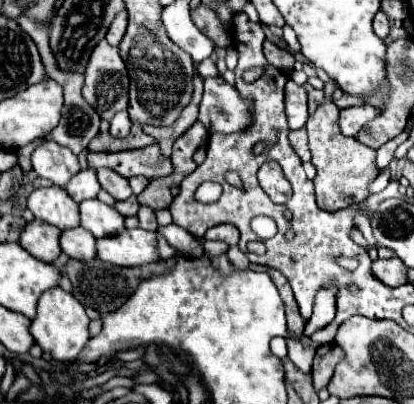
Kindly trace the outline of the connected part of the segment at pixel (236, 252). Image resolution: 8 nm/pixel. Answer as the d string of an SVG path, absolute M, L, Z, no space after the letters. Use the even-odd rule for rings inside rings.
M231 247L231 249L227 251L227 257L229 257L231 263L233 263L235 267L239 267L239 269L247 269L247 267L249 267L249 259L247 259L247 255L243 255L243 251L241 251L239 247Z

